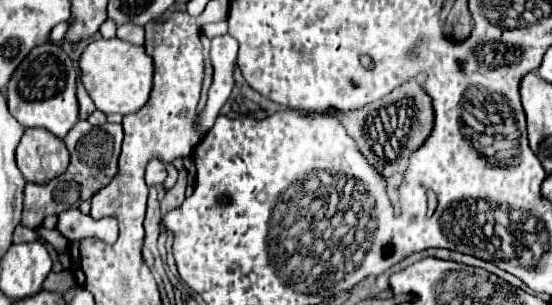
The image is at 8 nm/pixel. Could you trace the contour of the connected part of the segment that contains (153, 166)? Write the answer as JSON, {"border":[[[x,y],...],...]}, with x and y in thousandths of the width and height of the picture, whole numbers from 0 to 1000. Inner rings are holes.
{"border":[[[284,521],[270,528],[266,561],[263,561],[263,593],[266,593],[266,607],[270,607],[270,613],[274,613],[274,607],[292,607],[292,600],[299,593],[299,580],[303,580],[299,541],[295,541],[292,528],[284,528]]]}

